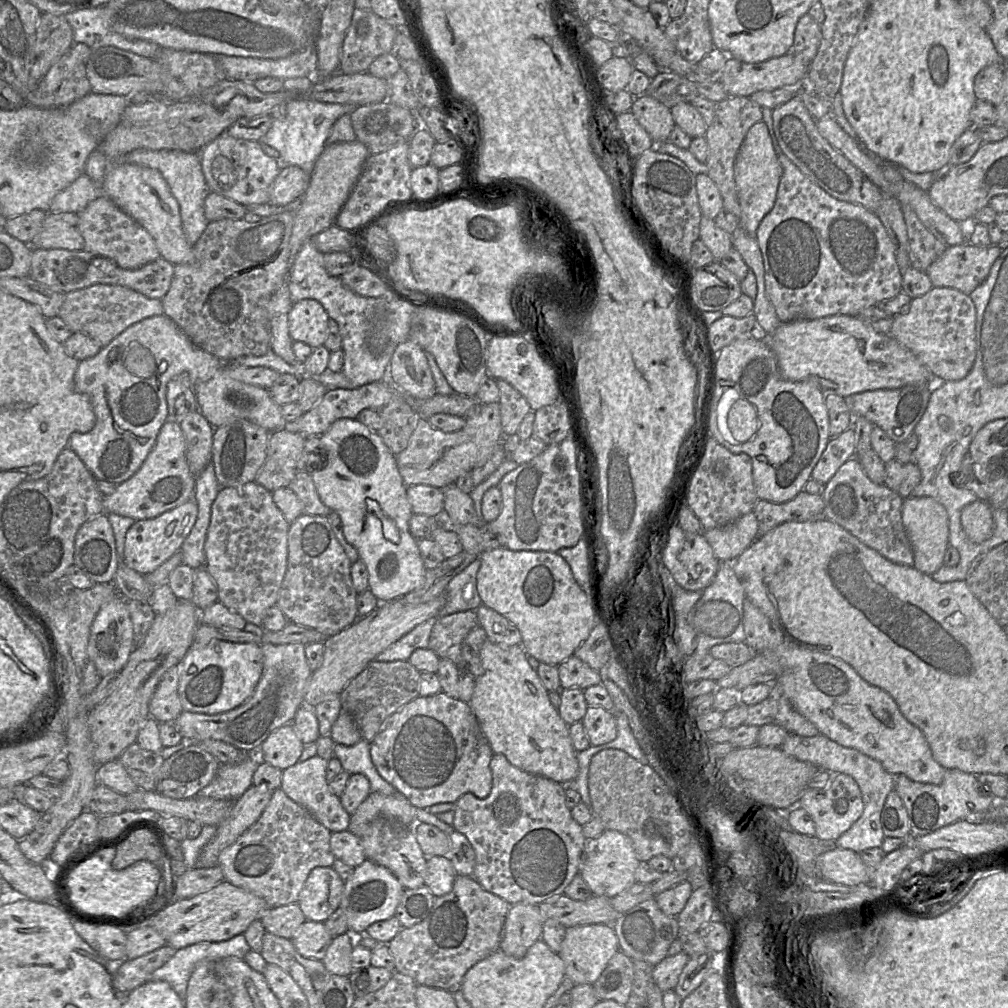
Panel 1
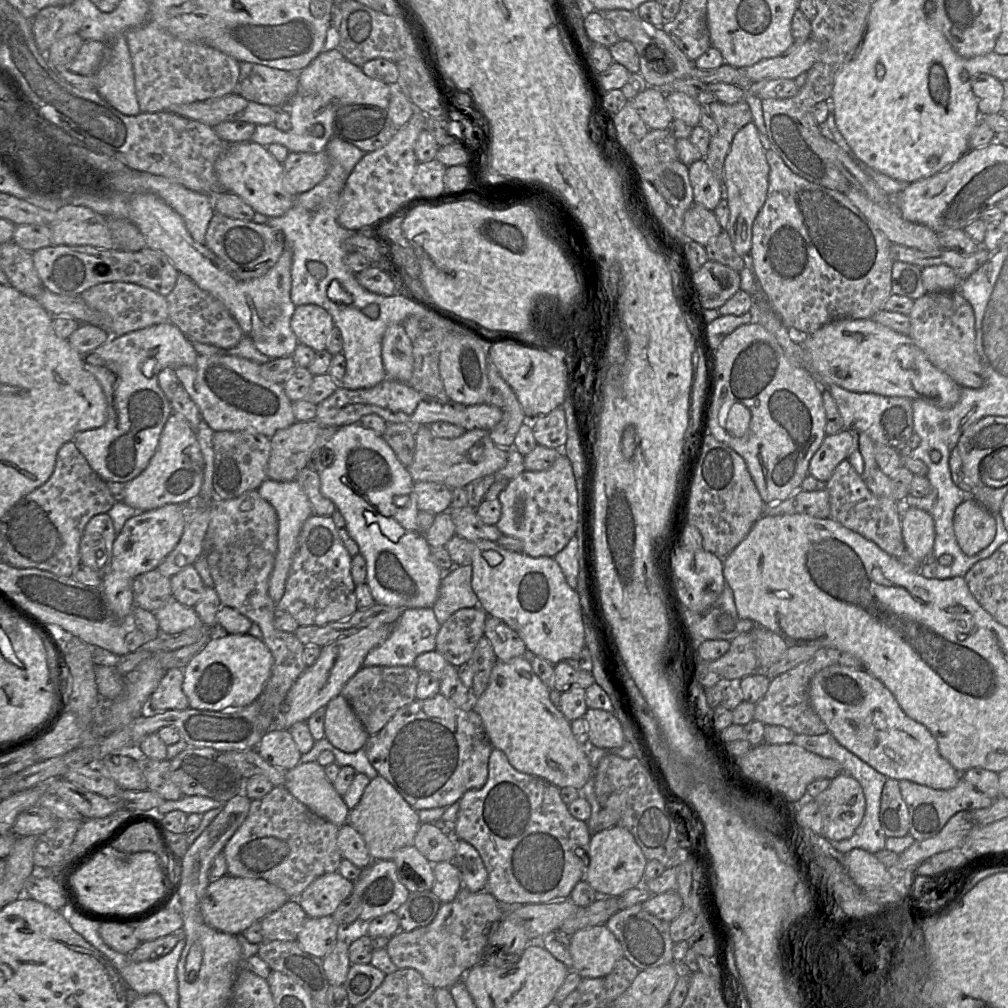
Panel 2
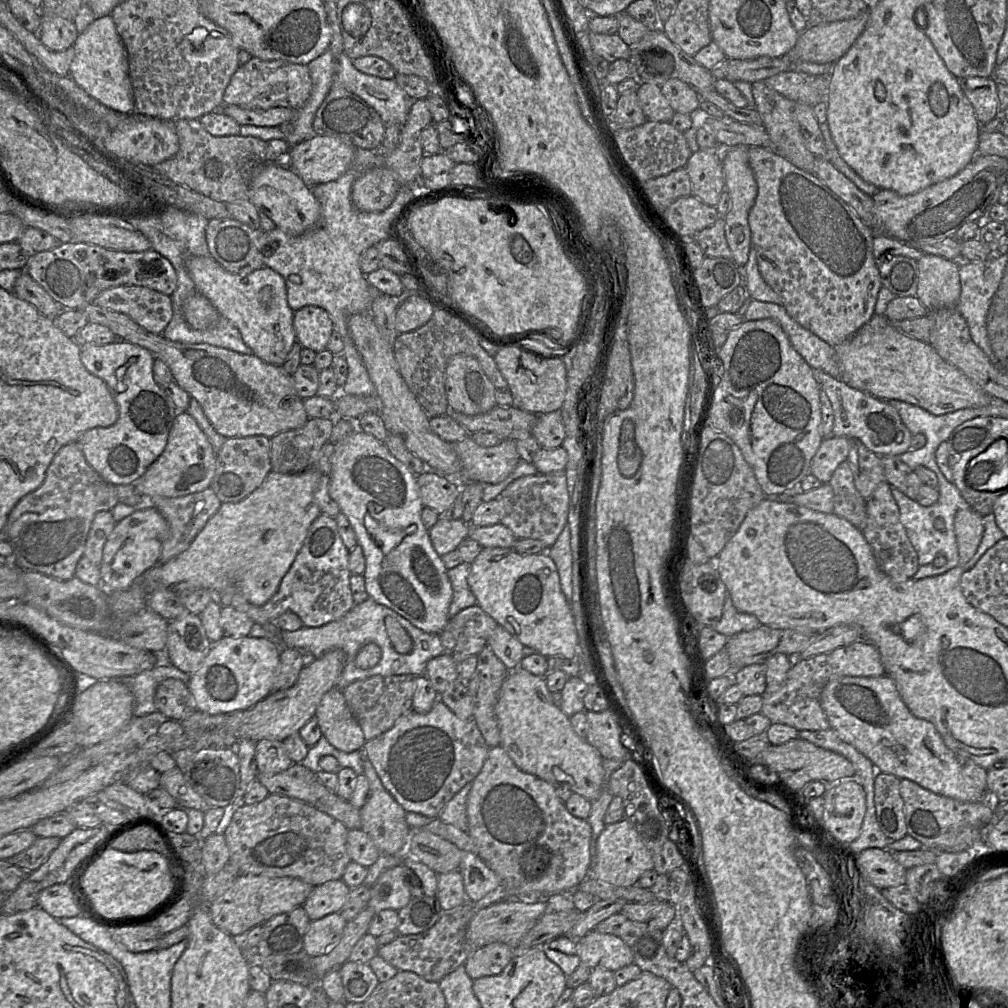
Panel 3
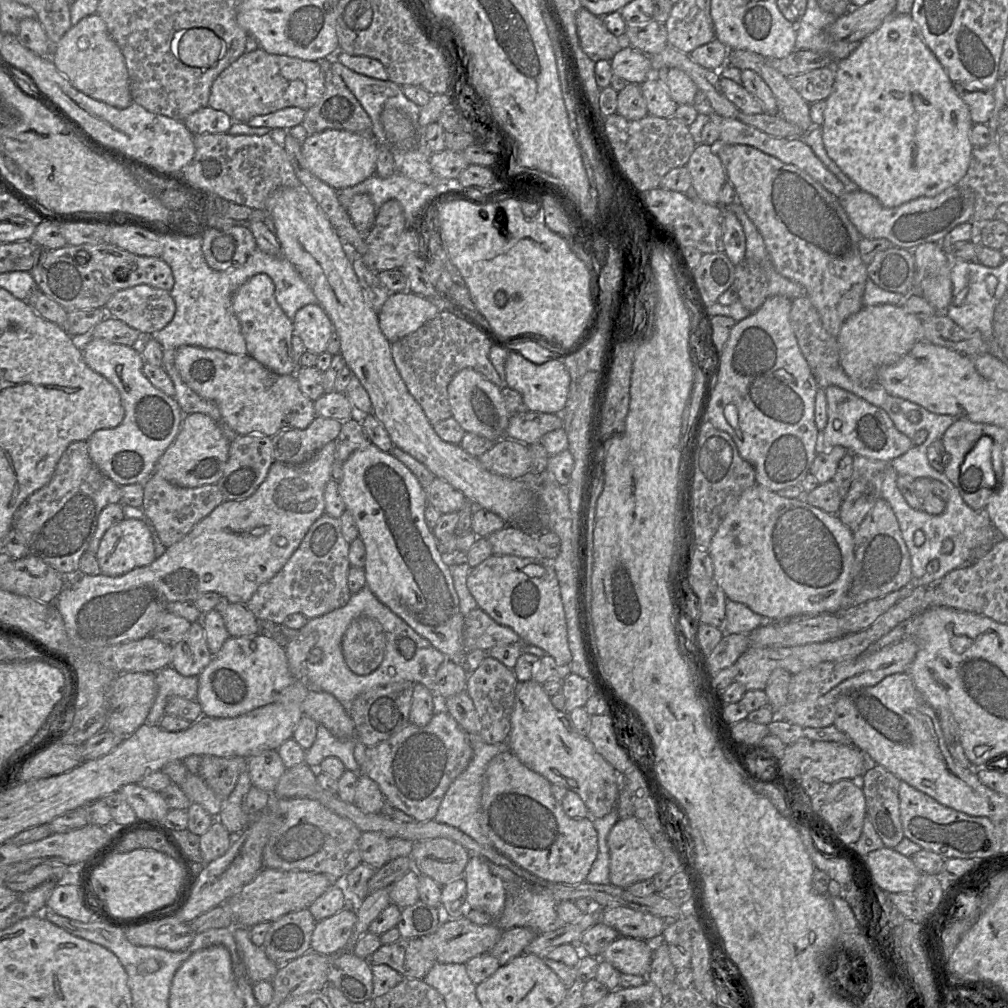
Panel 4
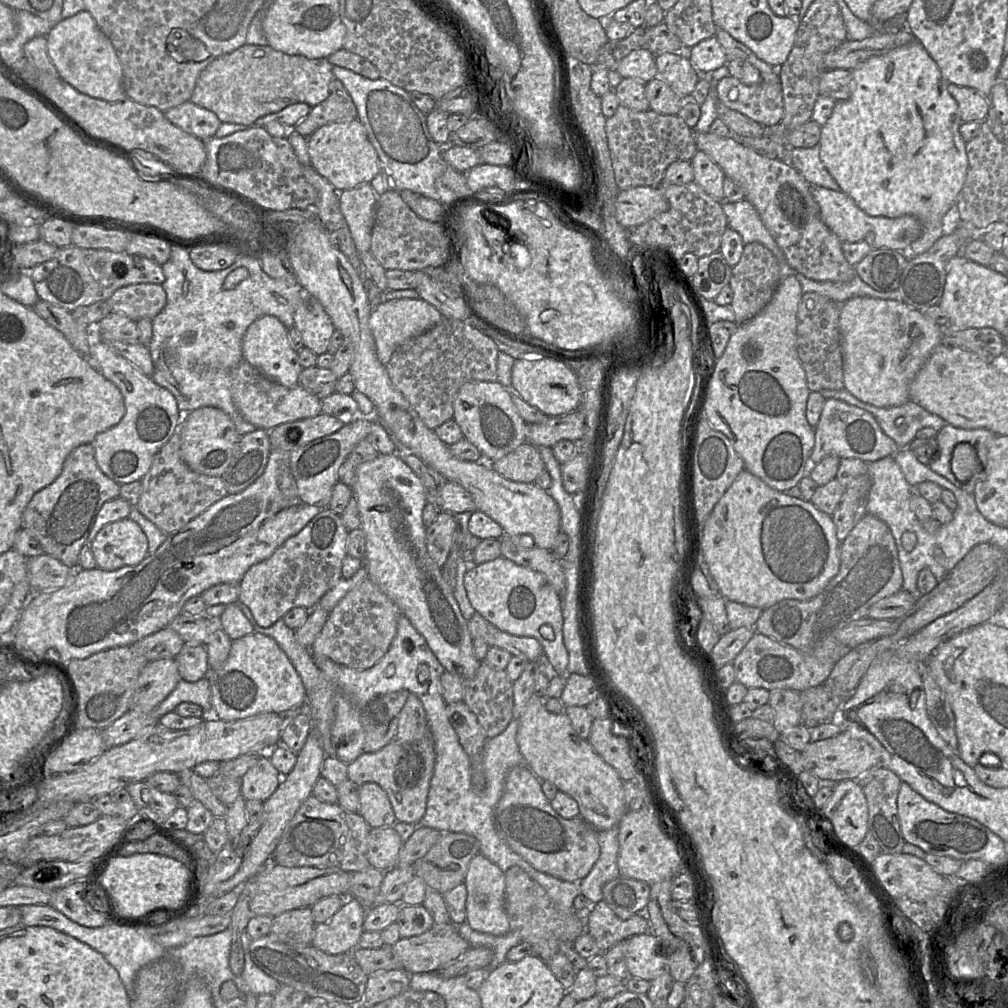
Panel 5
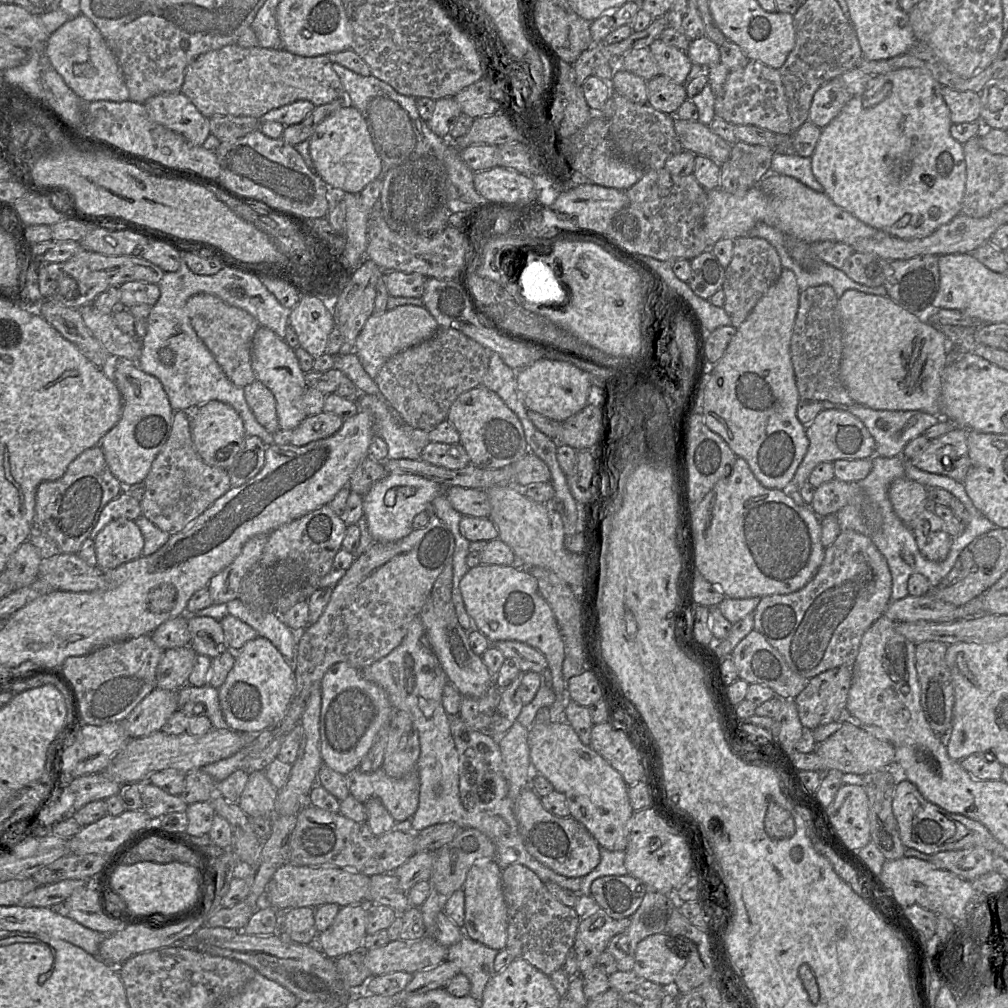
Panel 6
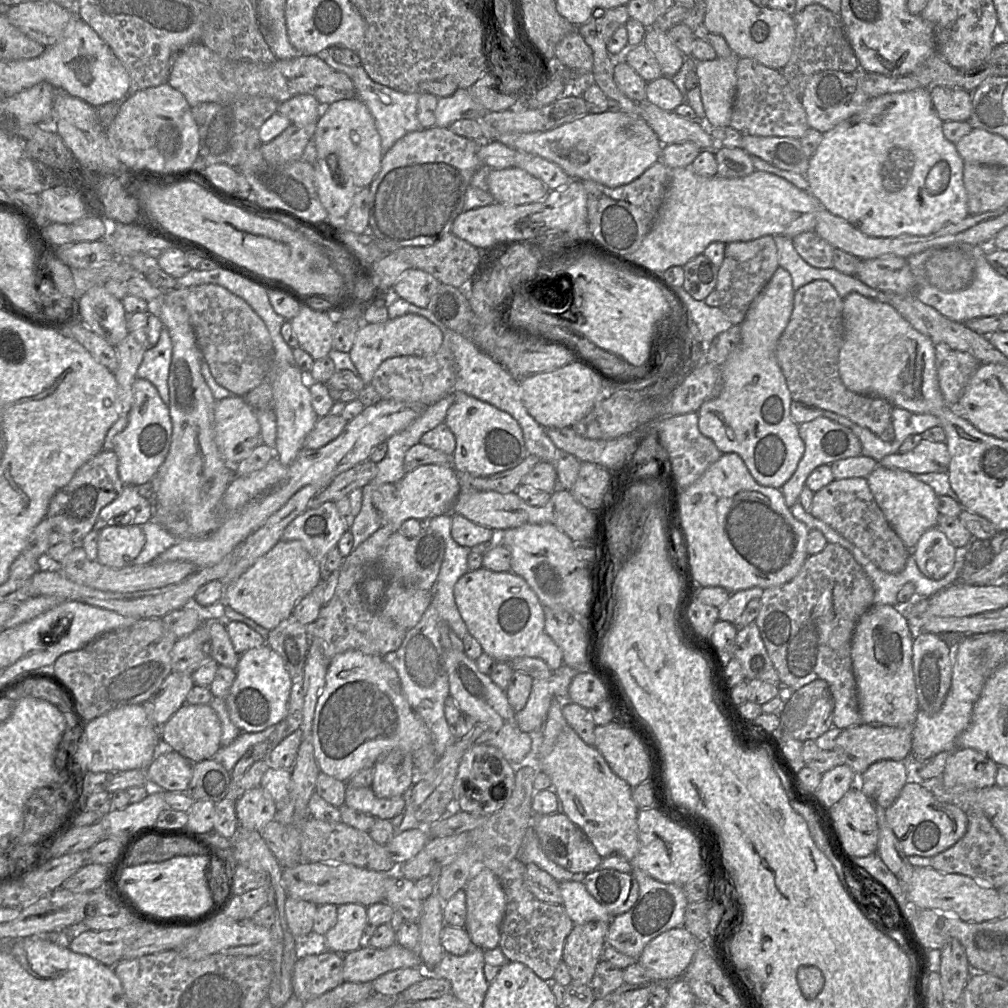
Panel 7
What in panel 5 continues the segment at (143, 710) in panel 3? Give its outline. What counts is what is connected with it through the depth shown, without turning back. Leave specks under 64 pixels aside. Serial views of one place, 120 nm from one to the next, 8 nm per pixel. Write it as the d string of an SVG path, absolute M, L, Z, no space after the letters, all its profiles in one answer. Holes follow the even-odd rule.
M207 677L197 682L180 680L169 696L155 709L158 718L173 712L181 703L194 703L201 706L210 715L212 709L211 686Z

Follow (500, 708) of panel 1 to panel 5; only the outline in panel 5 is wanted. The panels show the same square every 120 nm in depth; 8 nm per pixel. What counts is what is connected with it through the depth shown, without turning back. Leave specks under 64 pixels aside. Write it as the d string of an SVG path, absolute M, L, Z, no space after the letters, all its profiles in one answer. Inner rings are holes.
M534 694L528 701L524 712L519 718L516 740L523 756L524 764L541 780L553 783L559 791L576 800L581 818L587 821L597 831L606 831L618 826L627 812L623 783L618 772L608 765L593 749L588 739L582 739L574 730L566 714L553 714L545 707L545 700Z

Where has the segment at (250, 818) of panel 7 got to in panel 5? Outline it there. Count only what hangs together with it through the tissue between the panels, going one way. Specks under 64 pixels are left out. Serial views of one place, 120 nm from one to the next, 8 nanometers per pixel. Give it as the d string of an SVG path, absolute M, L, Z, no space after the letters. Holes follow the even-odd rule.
M267 754L260 756L241 778L241 794L245 800L264 803L277 790L282 778Z

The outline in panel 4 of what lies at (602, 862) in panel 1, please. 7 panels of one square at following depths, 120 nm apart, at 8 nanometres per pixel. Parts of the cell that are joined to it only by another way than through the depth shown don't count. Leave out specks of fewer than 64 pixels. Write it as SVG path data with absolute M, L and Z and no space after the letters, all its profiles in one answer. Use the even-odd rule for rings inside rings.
M634 816L620 819L607 837L610 854L610 884L627 888L628 886L652 879L661 869L663 854L650 834Z

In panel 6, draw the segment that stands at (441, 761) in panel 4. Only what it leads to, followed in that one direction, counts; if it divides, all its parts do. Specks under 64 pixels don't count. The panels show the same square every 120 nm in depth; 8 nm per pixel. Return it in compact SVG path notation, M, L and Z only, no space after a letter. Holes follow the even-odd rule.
M358 768L347 775L349 795L361 803L370 798L379 798L392 818L398 822L411 819L419 805L420 781L416 771L402 778L388 776L381 768L372 773L363 773Z

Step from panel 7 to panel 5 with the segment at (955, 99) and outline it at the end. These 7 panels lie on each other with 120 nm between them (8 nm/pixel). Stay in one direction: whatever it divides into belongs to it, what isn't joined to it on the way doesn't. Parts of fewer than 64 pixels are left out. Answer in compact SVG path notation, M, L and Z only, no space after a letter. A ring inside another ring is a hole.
M947 84L947 91L958 105L959 116L963 123L982 123L988 113L988 97L973 88Z

